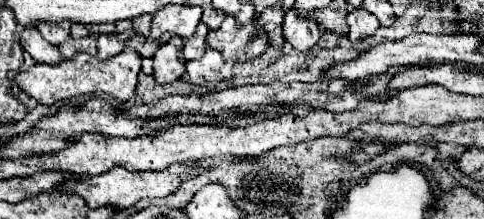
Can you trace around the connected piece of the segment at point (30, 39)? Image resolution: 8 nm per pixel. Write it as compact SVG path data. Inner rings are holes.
M27 28L21 32L21 46L33 56L35 62L47 64L47 62L61 62L63 56L59 52L59 46L49 44L37 28Z

